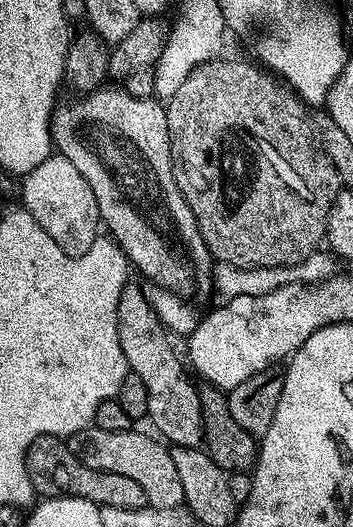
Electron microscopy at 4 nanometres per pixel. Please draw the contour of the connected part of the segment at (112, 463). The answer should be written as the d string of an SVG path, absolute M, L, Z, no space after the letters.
M89 427L80 429L67 438L68 449L86 467L94 467L98 471L117 473L126 478L133 486L144 492L151 508L156 511L181 508L184 505L182 479L178 479L178 467L174 467L172 450L163 440L155 436L147 437L144 433L132 433L131 428L122 431L106 431Z

